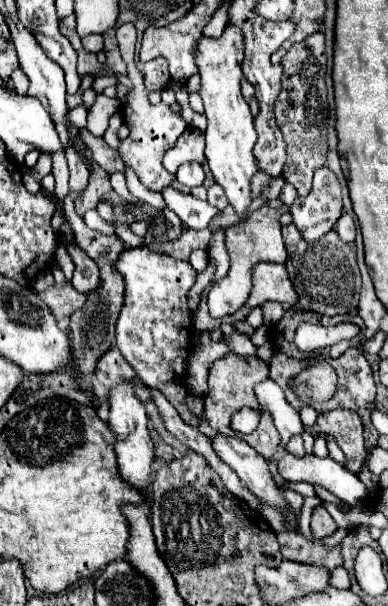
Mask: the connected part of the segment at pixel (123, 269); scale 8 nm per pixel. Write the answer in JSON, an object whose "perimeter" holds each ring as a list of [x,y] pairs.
{"perimeter":[[[146,246],[142,248],[126,248],[120,252],[118,260],[114,262],[114,270],[124,278],[124,304],[116,320],[116,346],[120,354],[126,358],[126,362],[136,370],[138,378],[150,386],[158,388],[166,400],[178,410],[178,414],[186,420],[186,424],[194,426],[198,424],[198,418],[190,414],[184,398],[186,398],[186,358],[188,358],[188,346],[192,342],[192,314],[186,306],[186,294],[192,288],[196,280],[196,270],[190,266],[190,262],[174,260],[168,254],[162,252],[150,252]]]}

